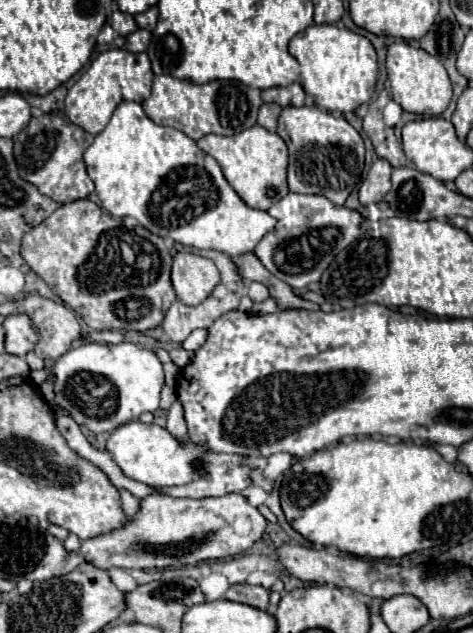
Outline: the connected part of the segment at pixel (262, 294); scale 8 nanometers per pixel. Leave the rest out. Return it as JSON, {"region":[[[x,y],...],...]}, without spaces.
{"region":[[[250,282],[250,284],[248,284],[248,296],[250,296],[252,302],[262,302],[262,300],[266,300],[270,294],[268,294],[268,288],[266,288],[264,284],[260,284],[260,282]]]}

